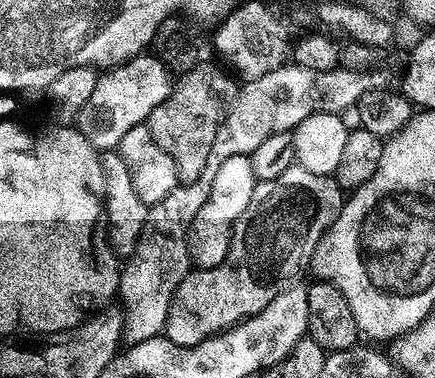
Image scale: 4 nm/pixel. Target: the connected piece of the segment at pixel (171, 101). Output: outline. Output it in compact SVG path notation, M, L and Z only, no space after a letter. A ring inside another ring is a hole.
M199 63L183 72L182 79L171 88L168 99L153 109L144 122L152 131L156 143L172 155L181 184L187 185L200 179L200 171L204 171L204 163L208 163L208 154L212 152L212 143L216 143L216 131L238 94L235 78L225 68L222 69Z

